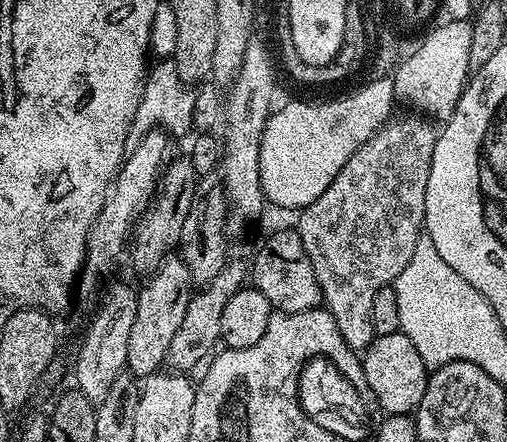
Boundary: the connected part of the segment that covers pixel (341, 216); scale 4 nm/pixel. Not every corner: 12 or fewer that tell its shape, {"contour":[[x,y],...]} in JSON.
{"contour":[[391,119],[296,231],[351,350],[424,234],[438,132]]}

